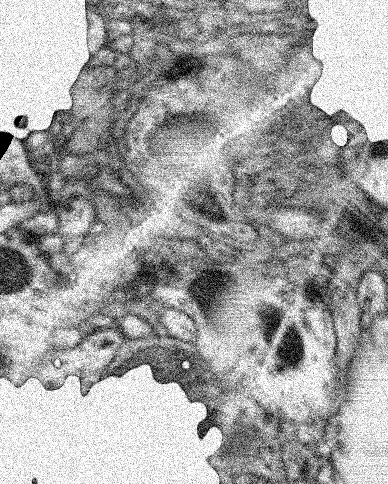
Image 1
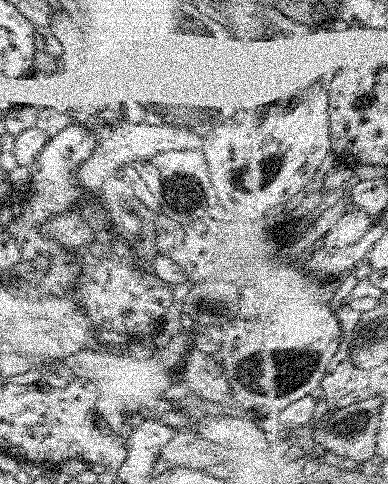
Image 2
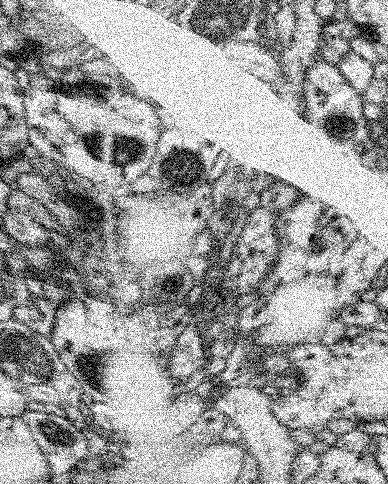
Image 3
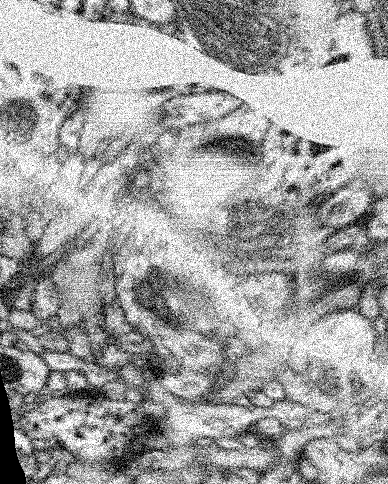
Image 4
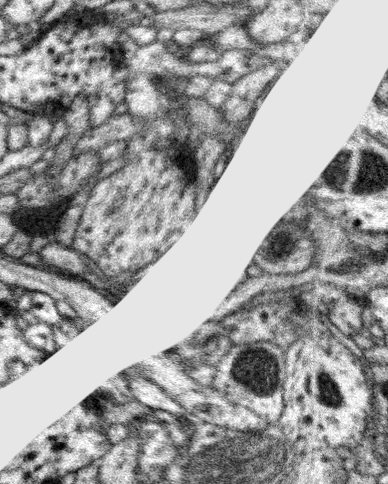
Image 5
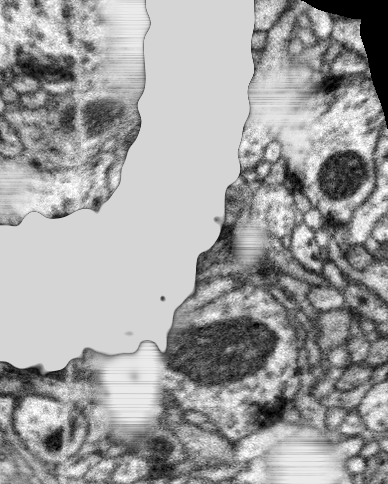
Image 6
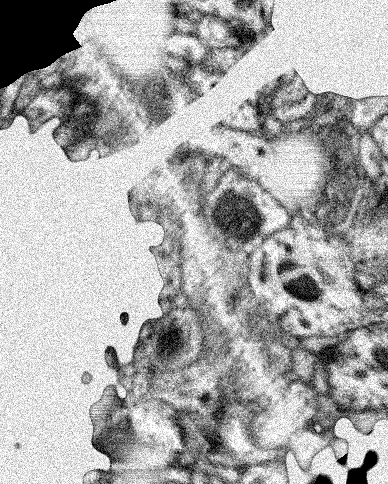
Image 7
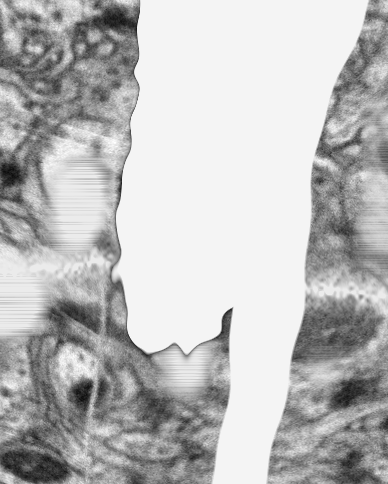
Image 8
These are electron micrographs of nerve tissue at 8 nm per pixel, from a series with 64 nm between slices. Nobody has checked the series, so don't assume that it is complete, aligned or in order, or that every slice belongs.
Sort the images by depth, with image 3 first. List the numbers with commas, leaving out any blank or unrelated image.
3, 2, 7, 5, 4, 8, 6, 1

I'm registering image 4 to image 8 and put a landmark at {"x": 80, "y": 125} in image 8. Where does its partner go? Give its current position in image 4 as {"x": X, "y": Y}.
{"x": 348, "y": 21}

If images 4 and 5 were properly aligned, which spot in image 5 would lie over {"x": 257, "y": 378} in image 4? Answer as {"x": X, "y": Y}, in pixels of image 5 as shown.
{"x": 206, "y": 109}

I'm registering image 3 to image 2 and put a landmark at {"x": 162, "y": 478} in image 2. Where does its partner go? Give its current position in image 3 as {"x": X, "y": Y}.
{"x": 235, "y": 446}

